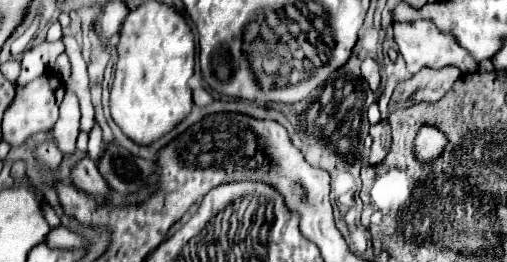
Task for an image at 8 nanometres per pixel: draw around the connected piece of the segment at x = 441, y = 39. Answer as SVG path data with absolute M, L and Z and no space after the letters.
M414 20L414 22L394 24L394 40L398 44L398 52L406 60L406 68L410 74L420 72L420 68L438 70L444 66L456 66L462 74L472 74L478 70L478 62L470 56L470 52L464 50L452 34L442 32L432 20Z

